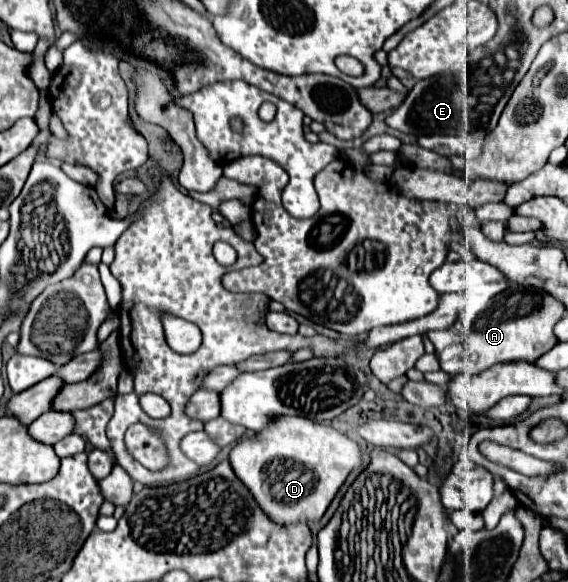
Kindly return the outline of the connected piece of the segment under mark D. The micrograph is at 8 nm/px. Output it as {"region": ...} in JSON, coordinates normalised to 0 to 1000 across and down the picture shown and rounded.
{"region":[[[491,716],[481,720],[463,741],[456,741],[445,754],[428,754],[421,758],[407,778],[403,778],[403,796],[445,851],[452,857],[452,868],[474,892],[488,902],[516,902],[516,899],[548,899],[562,895],[590,851],[597,847],[600,833],[611,826],[614,813],[625,809],[636,799],[636,768],[629,758],[614,754],[611,747],[590,741],[586,734],[551,727],[537,716]]]}

